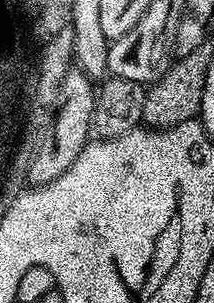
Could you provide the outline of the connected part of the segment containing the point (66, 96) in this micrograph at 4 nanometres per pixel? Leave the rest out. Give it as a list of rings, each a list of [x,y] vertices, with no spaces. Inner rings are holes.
[[[69,68],[68,74],[62,79],[60,100],[54,110],[54,116],[51,118],[51,121],[53,120],[52,142],[49,145],[38,144],[37,158],[34,158],[30,164],[28,181],[32,185],[45,185],[58,178],[87,147],[90,134],[93,132],[92,112],[96,106],[97,92],[98,89],[93,78],[84,74],[80,68]],[[55,116],[56,118],[54,118]]]

